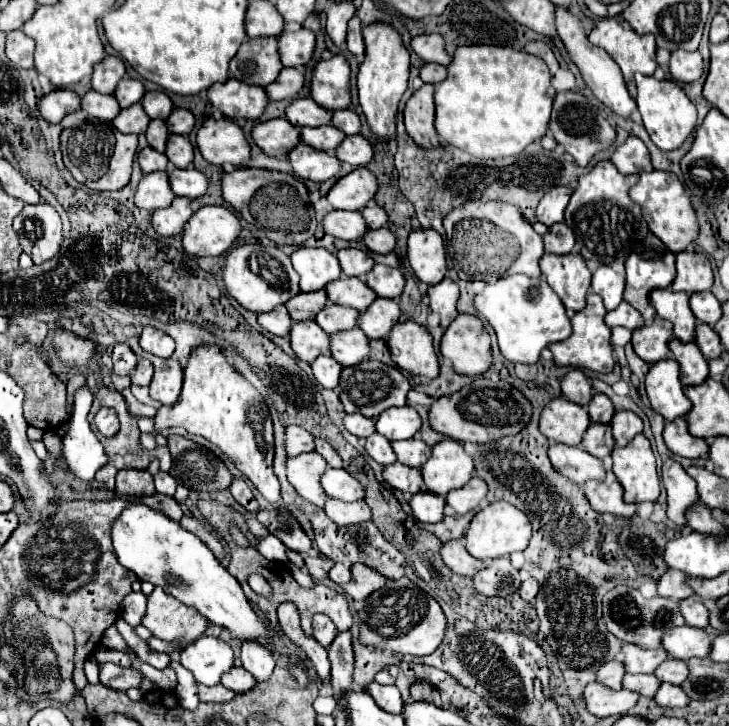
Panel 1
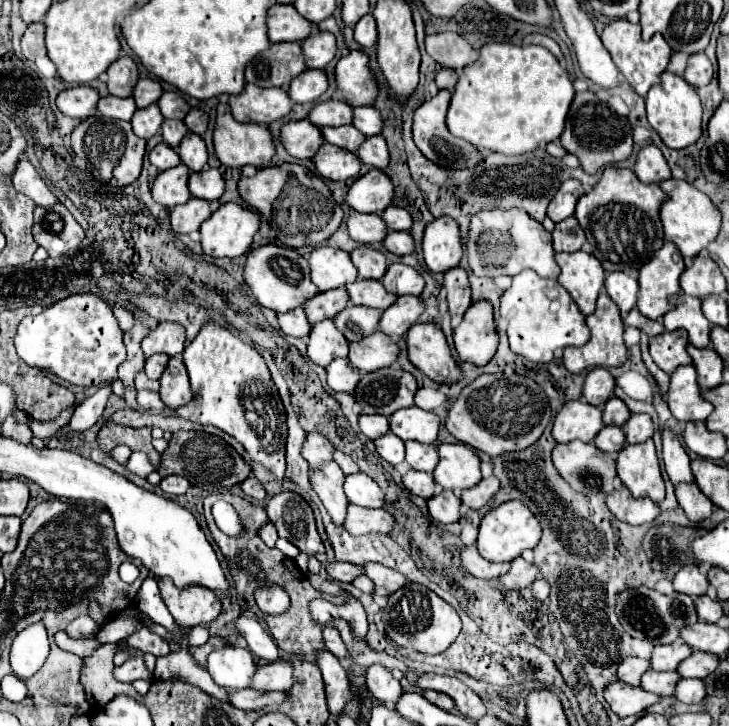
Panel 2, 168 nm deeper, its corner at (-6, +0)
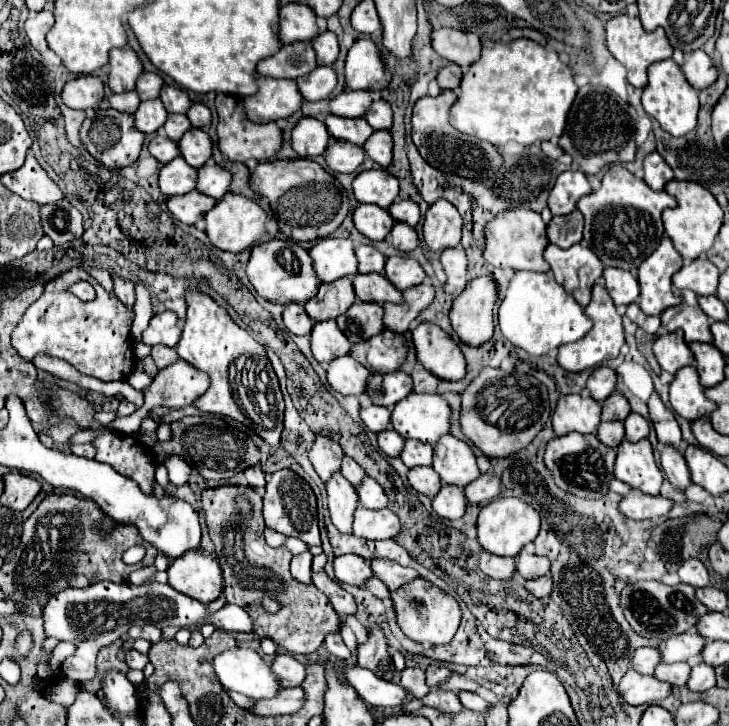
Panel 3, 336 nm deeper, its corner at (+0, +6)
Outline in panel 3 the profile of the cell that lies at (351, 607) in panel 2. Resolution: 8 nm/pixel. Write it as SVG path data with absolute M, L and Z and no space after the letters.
M320 571L320 573L312 573L312 581L314 581L314 585L322 591L322 593L326 593L326 597L330 599L330 603L332 603L332 607L338 611L338 613L356 613L356 603L354 603L354 597L348 593L348 591L344 591L334 579L330 579L324 571Z

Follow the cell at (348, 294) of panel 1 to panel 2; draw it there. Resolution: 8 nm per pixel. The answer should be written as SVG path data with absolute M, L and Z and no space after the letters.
M358 279L346 287L350 301L354 305L366 305L374 309L388 309L394 301L396 295L388 293L380 281L368 281L368 279Z

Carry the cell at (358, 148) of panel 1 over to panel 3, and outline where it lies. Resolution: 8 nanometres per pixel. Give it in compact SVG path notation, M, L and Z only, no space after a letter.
M374 131L364 143L366 155L370 155L384 169L392 163L392 135L390 131Z

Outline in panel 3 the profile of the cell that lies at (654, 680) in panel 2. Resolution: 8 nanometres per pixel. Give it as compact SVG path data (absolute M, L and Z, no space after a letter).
M660 663L656 667L654 677L662 679L662 681L668 681L668 683L674 683L674 687L682 687L682 685L686 685L686 681L690 677L690 671L692 671L690 663L672 663L672 665Z

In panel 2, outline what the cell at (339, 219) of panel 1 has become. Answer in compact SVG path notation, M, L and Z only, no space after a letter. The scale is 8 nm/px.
M352 213L346 221L348 233L354 241L358 243L382 243L384 237L388 235L388 227L382 221L382 217L378 215L360 215L360 213Z

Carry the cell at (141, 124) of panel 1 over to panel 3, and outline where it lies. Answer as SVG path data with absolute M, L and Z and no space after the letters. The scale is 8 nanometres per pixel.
M152 99L152 101L142 101L134 117L136 117L136 127L142 133L156 133L166 123L168 113L160 99Z

